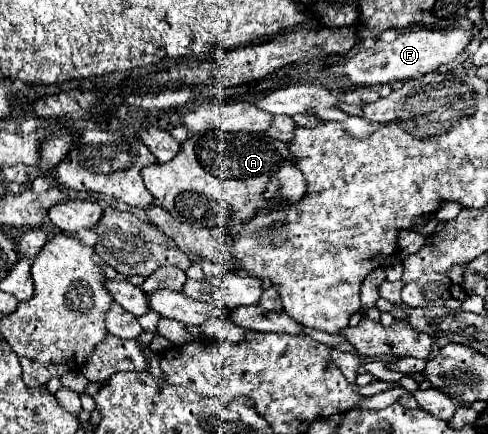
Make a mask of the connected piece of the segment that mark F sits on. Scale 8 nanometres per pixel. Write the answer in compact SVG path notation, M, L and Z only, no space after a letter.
M410 27L404 29L394 41L378 39L374 47L362 49L356 55L352 55L344 65L344 75L354 85L364 87L376 87L406 79L418 79L430 71L436 71L436 67L450 63L456 59L456 53L460 53L472 39L470 31L464 29L428 29L428 27Z

